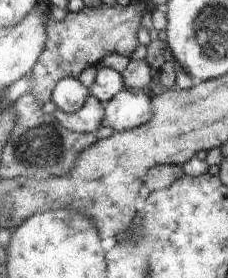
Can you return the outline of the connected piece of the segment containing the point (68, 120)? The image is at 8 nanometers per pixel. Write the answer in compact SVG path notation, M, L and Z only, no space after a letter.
M92 94L89 95L84 107L77 112L70 113L56 108L52 113L52 117L61 122L67 130L78 133L95 132L102 125L104 116L104 105Z

